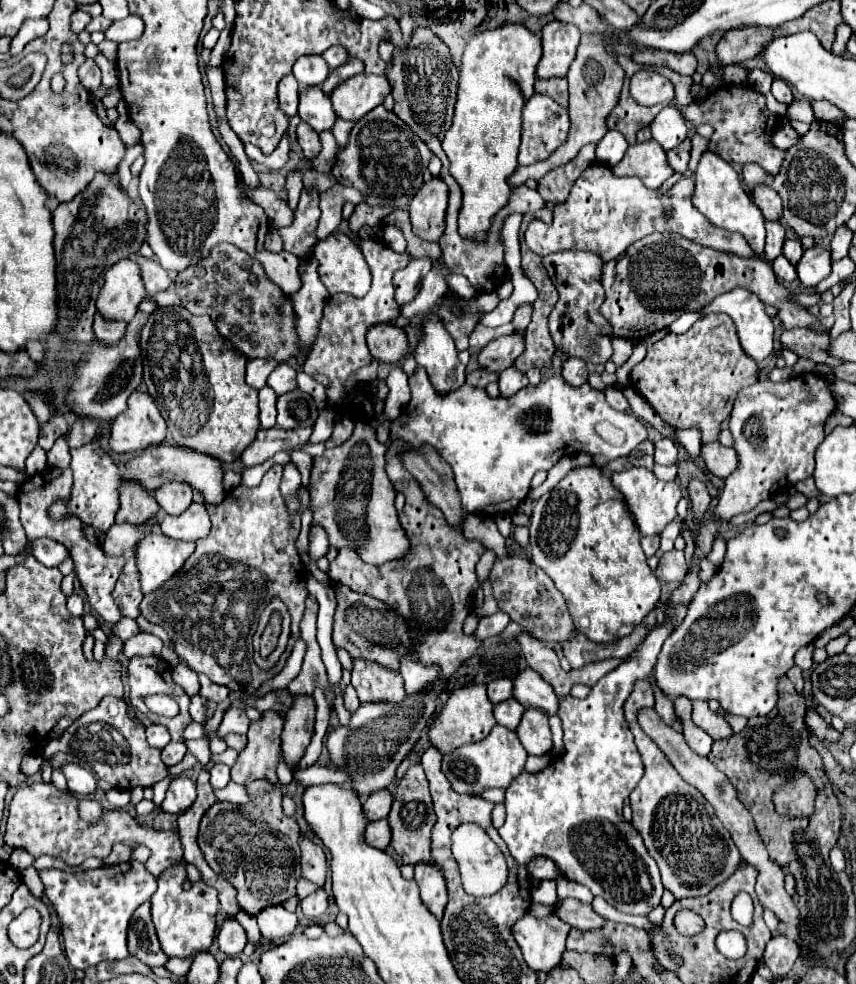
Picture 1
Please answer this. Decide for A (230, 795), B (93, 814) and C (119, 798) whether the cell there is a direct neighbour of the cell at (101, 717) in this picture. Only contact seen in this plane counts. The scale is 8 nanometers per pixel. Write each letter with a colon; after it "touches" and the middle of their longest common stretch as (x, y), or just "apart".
A: apart
B: apart
C: touches (122, 789)

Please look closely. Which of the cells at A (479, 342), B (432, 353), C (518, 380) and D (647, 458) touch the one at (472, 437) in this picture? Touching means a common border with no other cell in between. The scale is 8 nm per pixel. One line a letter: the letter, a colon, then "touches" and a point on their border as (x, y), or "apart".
A: apart
B: touches (433, 386)
C: touches (515, 394)
D: touches (635, 447)

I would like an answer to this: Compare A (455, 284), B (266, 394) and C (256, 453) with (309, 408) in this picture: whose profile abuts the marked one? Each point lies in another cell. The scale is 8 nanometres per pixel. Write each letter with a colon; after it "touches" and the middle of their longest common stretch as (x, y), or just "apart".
A: apart
B: touches (276, 411)
C: touches (293, 429)

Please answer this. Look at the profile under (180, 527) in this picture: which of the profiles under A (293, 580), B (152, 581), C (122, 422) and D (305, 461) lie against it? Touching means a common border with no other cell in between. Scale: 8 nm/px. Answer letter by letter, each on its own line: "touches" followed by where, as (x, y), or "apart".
A: touches (210, 524)
B: touches (173, 538)
C: apart
D: apart

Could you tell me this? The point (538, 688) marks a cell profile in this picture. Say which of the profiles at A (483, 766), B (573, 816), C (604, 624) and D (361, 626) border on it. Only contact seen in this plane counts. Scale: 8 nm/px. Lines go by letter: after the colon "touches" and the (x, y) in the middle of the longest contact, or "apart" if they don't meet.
A: apart
B: touches (558, 706)
C: apart
D: apart

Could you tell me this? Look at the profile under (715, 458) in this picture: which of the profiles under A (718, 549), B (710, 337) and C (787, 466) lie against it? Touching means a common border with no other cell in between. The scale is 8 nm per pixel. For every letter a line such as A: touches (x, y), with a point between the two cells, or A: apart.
A: apart
B: touches (710, 442)
C: touches (738, 462)

